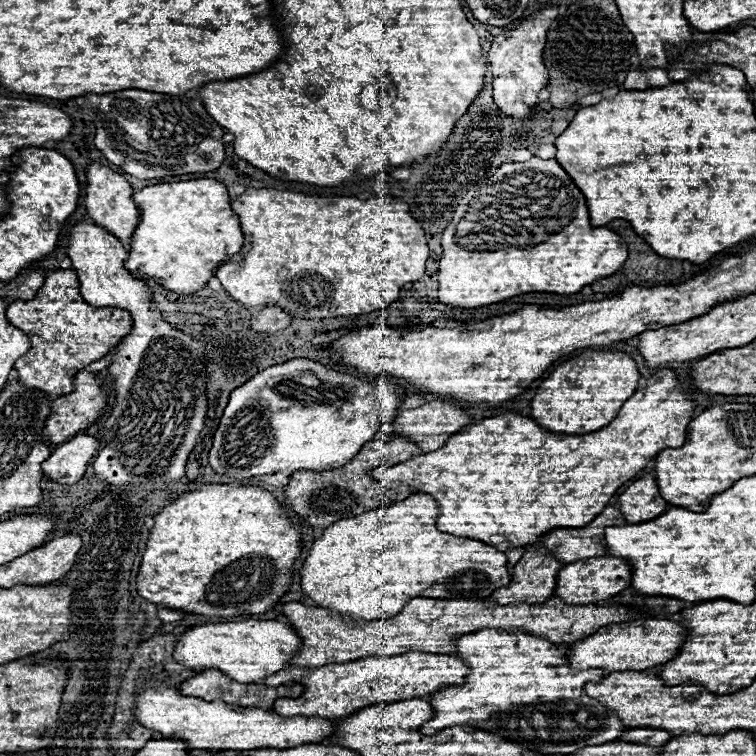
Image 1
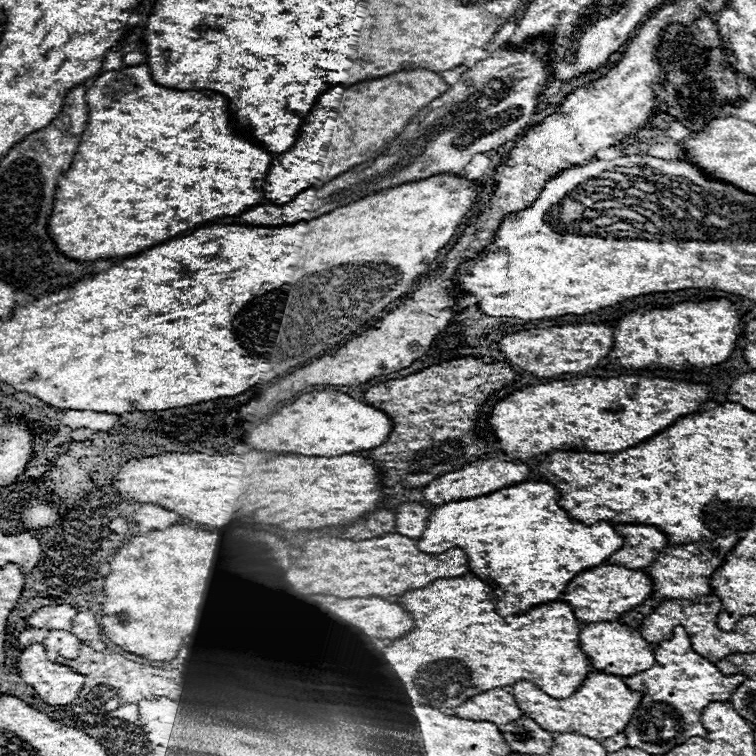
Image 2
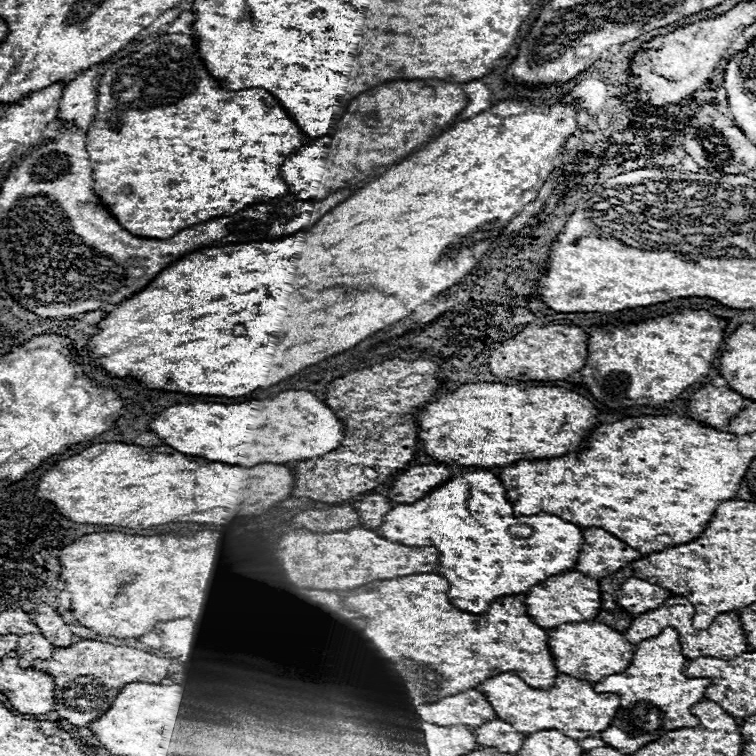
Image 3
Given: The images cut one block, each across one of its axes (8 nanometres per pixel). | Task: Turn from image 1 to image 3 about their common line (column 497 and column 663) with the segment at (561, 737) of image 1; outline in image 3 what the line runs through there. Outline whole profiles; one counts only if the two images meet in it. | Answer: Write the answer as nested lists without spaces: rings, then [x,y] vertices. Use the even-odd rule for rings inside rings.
[[[668,626],[658,636],[636,644],[632,664],[622,674],[612,674],[600,682],[594,682],[596,692],[618,692],[618,696],[622,696],[622,708],[618,708],[614,724],[600,734],[606,746],[614,746],[624,754],[632,754],[670,730],[686,726],[694,728],[700,724],[698,718],[690,714],[690,708],[704,698],[710,680],[688,678],[684,674],[686,662],[688,660],[680,652],[678,632]]]

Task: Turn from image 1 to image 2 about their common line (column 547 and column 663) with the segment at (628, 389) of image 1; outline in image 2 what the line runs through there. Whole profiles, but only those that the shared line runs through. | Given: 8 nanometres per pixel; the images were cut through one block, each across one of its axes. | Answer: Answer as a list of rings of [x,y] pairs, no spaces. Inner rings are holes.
[[[620,376],[620,378],[572,378],[554,380],[548,384],[526,386],[516,390],[490,410],[488,426],[496,436],[498,448],[512,460],[530,458],[536,454],[546,454],[552,450],[578,450],[578,452],[620,452],[650,436],[662,432],[674,424],[680,416],[686,416],[710,396],[708,388],[702,384],[690,384],[682,380],[668,378],[648,378],[648,376]]]

